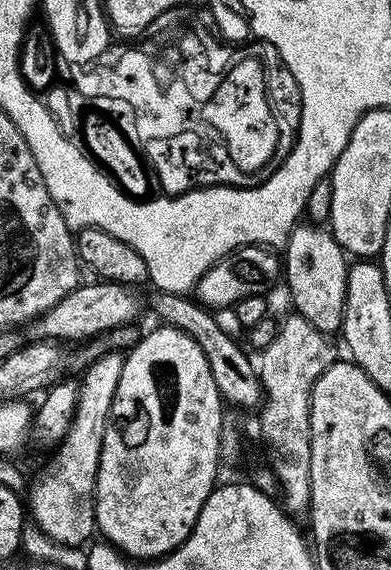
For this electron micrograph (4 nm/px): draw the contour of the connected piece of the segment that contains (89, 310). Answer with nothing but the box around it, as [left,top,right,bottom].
[30,282,141,342]

